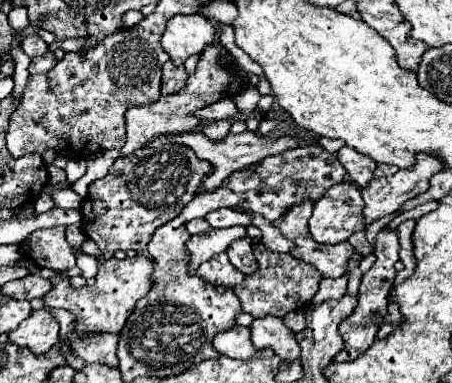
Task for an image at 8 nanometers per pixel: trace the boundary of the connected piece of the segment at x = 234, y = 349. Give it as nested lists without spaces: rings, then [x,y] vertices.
[[[232,327],[230,331],[222,331],[212,341],[214,349],[220,355],[232,357],[232,359],[250,359],[254,355],[254,345],[250,343],[250,331],[248,327]]]

